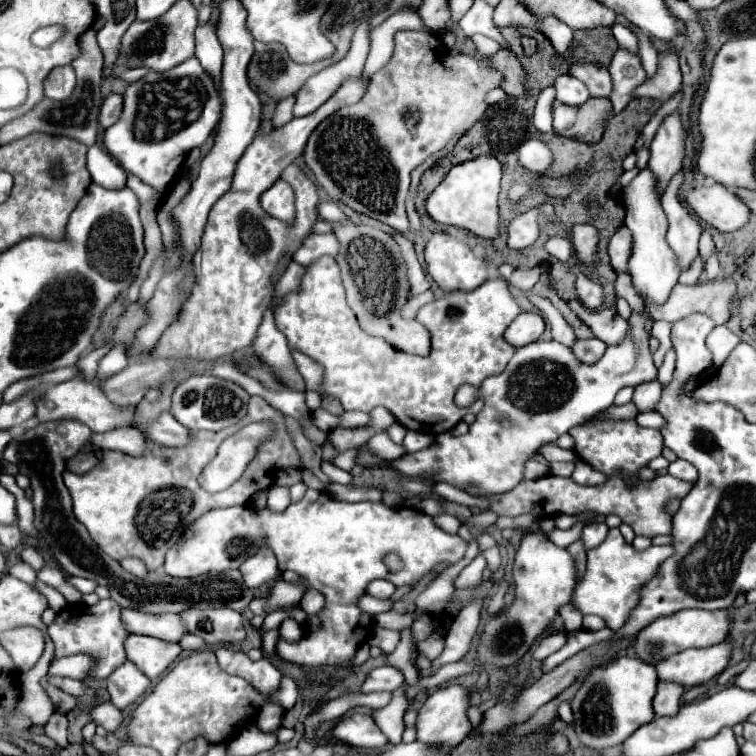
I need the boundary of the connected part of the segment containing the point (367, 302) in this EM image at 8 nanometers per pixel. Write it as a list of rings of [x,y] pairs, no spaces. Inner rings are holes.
[[[336,225],[334,233],[342,243],[338,255],[338,265],[342,269],[342,283],[348,293],[348,307],[358,317],[360,327],[374,337],[382,337],[392,347],[414,353],[430,353],[430,331],[418,321],[406,321],[400,317],[400,309],[410,299],[410,283],[406,275],[406,261],[394,237],[386,231],[374,227],[354,227],[354,225]]]

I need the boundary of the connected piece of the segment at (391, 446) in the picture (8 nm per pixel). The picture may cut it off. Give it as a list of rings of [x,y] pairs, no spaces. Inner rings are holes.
[[[376,433],[376,435],[368,441],[368,445],[370,445],[374,451],[378,451],[380,457],[402,457],[402,455],[406,453],[406,449],[404,449],[402,445],[392,443],[392,439],[390,439],[386,433]]]

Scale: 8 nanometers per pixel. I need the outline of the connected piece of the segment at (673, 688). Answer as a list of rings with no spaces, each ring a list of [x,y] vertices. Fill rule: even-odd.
[[[658,683],[658,691],[656,691],[654,699],[652,699],[652,707],[654,707],[656,717],[666,717],[666,715],[678,713],[682,695],[684,695],[682,685]]]

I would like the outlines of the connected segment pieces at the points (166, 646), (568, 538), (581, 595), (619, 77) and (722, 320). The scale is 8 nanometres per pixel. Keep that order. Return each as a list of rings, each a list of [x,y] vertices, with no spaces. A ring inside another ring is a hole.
[[[128,635],[124,647],[126,647],[126,657],[150,679],[162,675],[166,667],[174,663],[182,651],[178,643],[146,635]]]
[[[578,523],[576,527],[572,527],[572,529],[568,529],[568,531],[560,531],[560,529],[556,529],[556,531],[552,531],[552,533],[548,533],[548,537],[550,537],[550,541],[554,543],[554,545],[558,545],[558,547],[568,547],[572,541],[576,541],[576,539],[580,539],[580,535],[582,535],[582,523]]]
[[[610,529],[608,537],[588,551],[588,569],[584,579],[574,589],[576,609],[584,615],[598,615],[612,631],[618,631],[628,621],[632,609],[640,603],[640,589],[656,577],[660,565],[674,555],[674,547],[652,545],[646,551],[636,551],[628,545],[618,529]]]
[[[618,49],[610,67],[608,67],[610,75],[612,75],[612,95],[610,101],[614,105],[614,113],[620,113],[632,99],[634,99],[634,89],[638,85],[642,85],[642,81],[646,81],[646,73],[642,69],[640,57],[632,55],[624,49]]]
[[[718,277],[698,285],[676,285],[664,305],[646,301],[654,319],[678,321],[692,313],[706,313],[716,325],[723,325],[732,317],[732,299],[736,295],[734,277]]]

